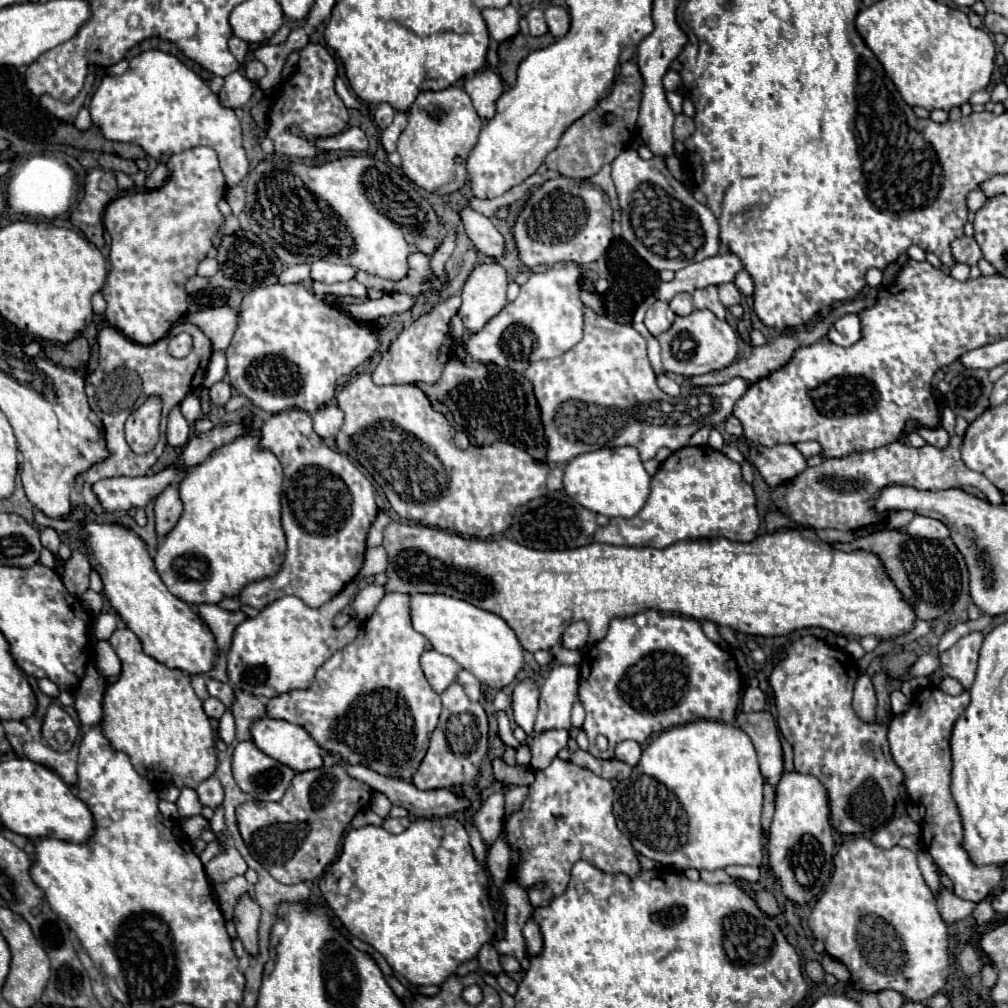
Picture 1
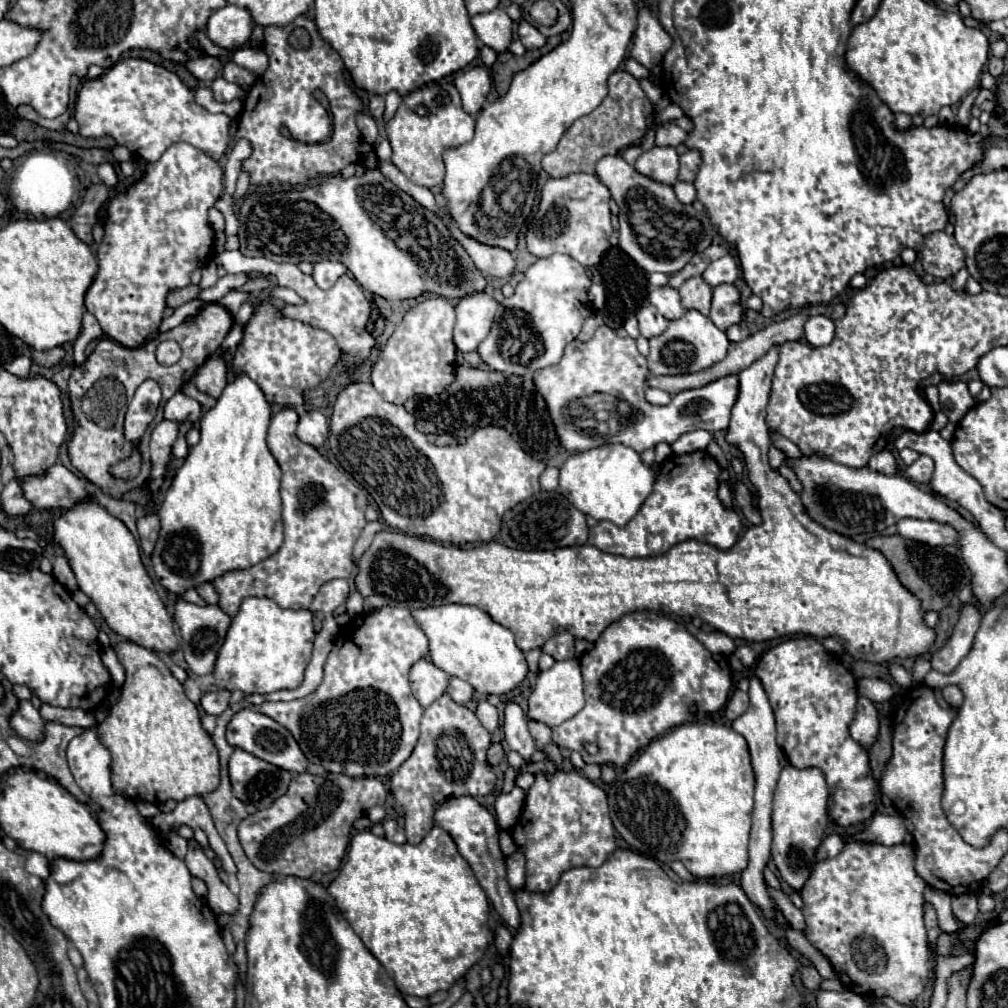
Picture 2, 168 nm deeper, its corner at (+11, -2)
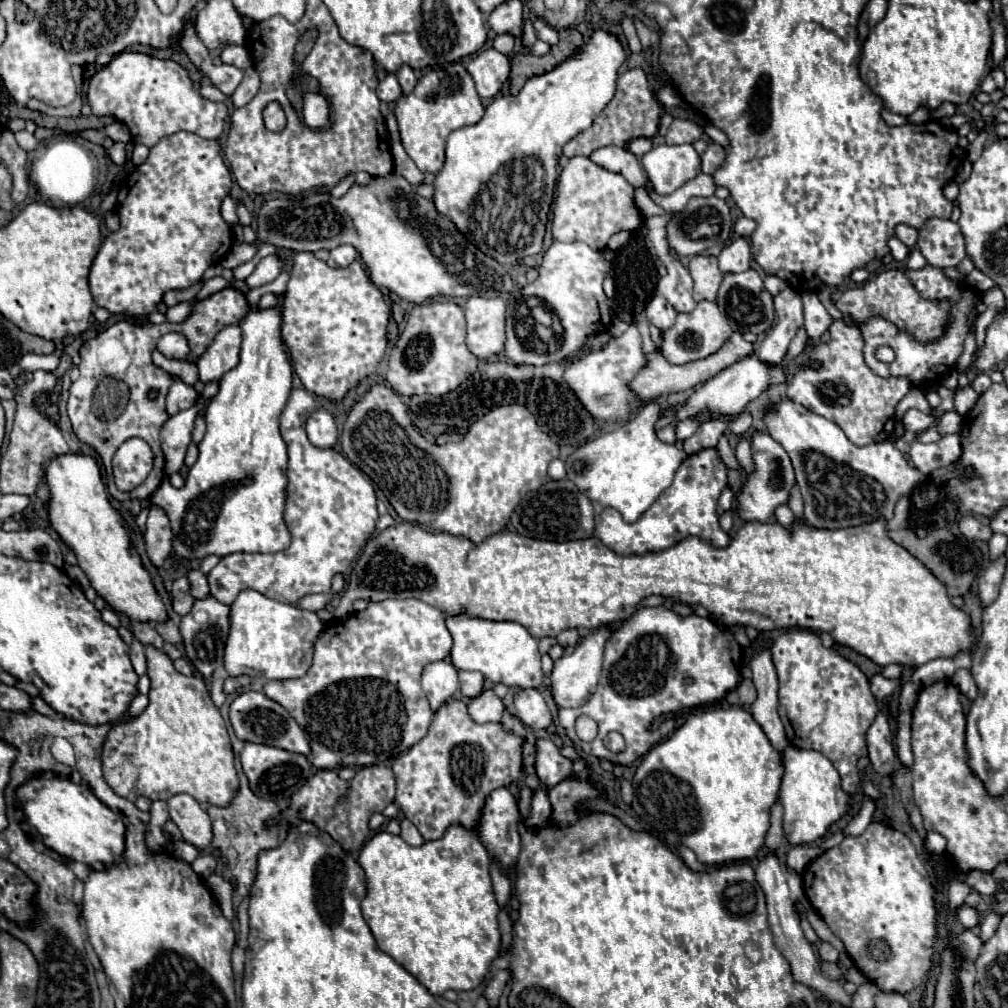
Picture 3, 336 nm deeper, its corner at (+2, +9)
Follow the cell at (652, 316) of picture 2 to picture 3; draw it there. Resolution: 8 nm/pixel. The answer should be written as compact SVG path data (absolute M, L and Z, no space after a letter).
M653 297L647 307L645 307L645 317L651 325L655 325L659 331L669 329L675 323L677 311L663 299L663 297Z

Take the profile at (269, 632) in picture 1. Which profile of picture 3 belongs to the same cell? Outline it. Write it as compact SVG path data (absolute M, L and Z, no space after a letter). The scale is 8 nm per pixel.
M245 589L229 605L231 627L225 643L225 671L237 675L265 675L267 679L297 679L307 673L313 659L313 643L323 631L323 623L313 611L297 609L289 603L279 603L261 595L259 591Z

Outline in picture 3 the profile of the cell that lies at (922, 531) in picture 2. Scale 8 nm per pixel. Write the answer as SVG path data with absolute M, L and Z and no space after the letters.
M963 515L959 519L959 531L967 537L967 539L979 539L979 541L989 541L993 531L989 525L983 525L981 521L977 521L971 515Z

